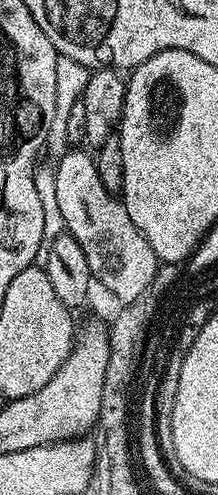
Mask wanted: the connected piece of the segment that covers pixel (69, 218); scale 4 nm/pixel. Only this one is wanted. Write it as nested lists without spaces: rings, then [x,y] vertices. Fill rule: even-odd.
[[[76,149],[54,165],[57,179],[59,210],[64,228],[86,251],[93,278],[102,282],[114,293],[120,303],[138,299],[157,280],[158,262],[150,243],[134,227],[123,200],[117,199],[98,179],[98,167],[93,154]]]

